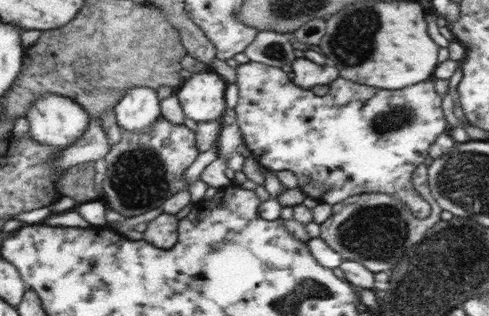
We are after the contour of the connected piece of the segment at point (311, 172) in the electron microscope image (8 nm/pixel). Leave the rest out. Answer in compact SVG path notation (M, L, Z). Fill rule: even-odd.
M250 61L236 71L240 92L234 109L236 124L242 129L245 144L259 165L271 172L292 171L300 191L317 202L333 206L353 195L387 193L405 203L414 217L424 219L429 214L432 205L413 187L412 175L420 163L428 159L426 149L446 127L440 97L432 81L406 86L402 91L382 91L338 77L328 84L325 95L316 96L288 80L280 68Z

